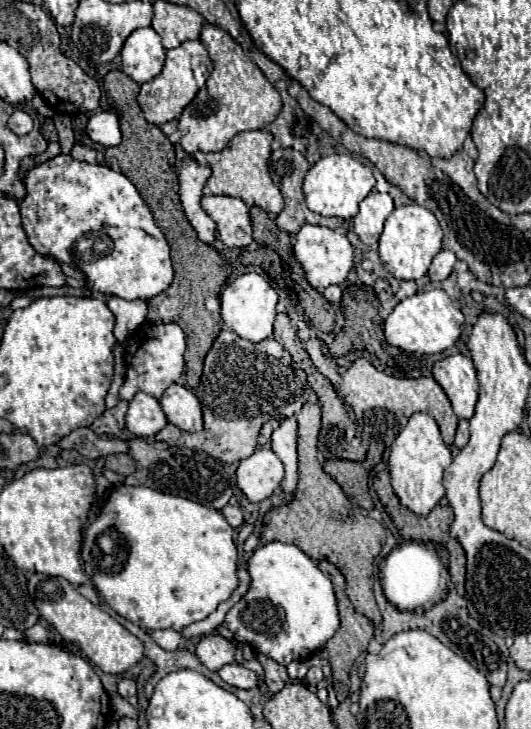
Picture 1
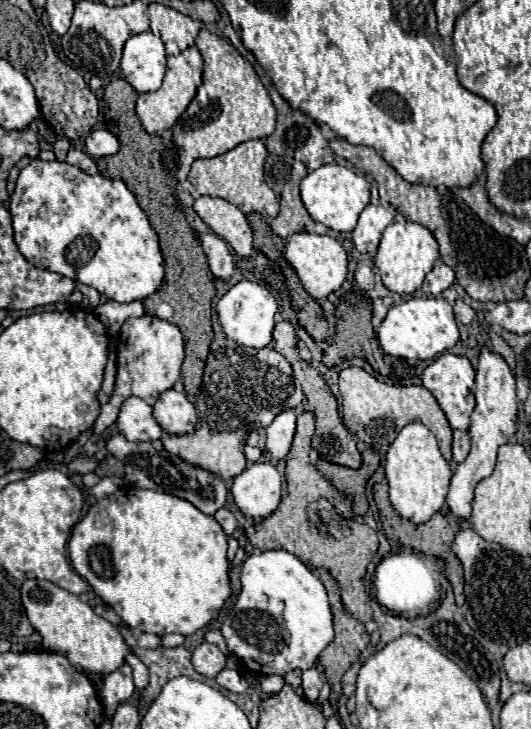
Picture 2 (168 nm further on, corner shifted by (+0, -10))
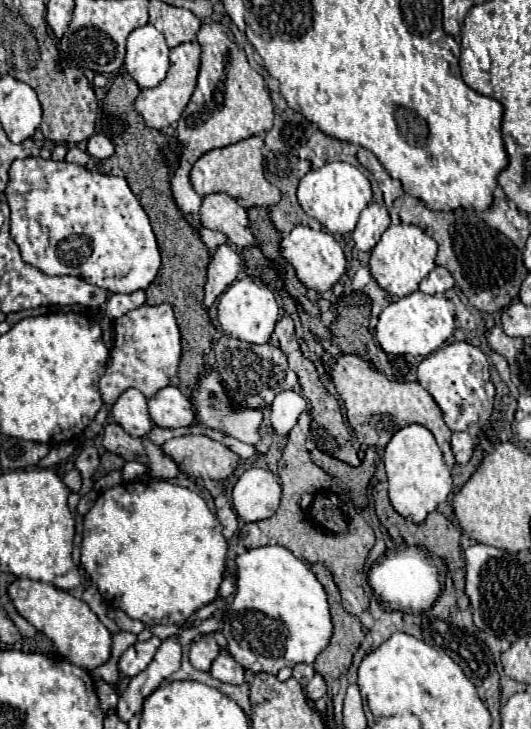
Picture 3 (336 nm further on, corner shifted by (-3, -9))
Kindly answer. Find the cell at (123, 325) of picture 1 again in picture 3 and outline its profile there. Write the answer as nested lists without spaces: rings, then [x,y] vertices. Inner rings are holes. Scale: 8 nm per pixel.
[[[135,291],[131,295],[111,295],[105,303],[105,315],[109,319],[119,319],[127,311],[139,309],[145,303],[145,291]]]

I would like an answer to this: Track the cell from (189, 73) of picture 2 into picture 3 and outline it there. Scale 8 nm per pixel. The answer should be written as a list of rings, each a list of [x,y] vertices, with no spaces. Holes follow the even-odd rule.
[[[197,41],[191,43],[183,43],[175,49],[171,49],[169,59],[171,59],[171,67],[167,71],[167,77],[153,89],[141,89],[137,101],[135,101],[135,109],[143,115],[145,125],[151,129],[167,129],[169,125],[177,123],[177,119],[181,117],[183,109],[187,107],[195,87],[197,87],[197,71],[199,71],[199,55],[201,55],[201,47]]]

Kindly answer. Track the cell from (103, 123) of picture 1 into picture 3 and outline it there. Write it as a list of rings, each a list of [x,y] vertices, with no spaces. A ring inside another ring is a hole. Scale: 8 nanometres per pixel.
[[[93,135],[87,141],[87,153],[91,153],[97,159],[107,159],[113,155],[113,143],[105,135]]]

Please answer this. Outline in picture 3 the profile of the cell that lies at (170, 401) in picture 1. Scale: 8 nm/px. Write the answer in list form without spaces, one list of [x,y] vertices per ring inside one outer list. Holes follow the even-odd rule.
[[[175,385],[163,387],[155,397],[149,399],[149,413],[155,425],[167,429],[189,427],[195,421],[191,401]]]

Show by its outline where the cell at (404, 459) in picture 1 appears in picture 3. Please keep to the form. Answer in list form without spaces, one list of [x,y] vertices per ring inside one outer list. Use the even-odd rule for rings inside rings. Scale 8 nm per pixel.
[[[407,425],[399,429],[385,447],[385,471],[389,479],[389,499],[393,509],[413,523],[425,521],[425,517],[437,509],[451,493],[451,471],[443,461],[443,453],[433,433],[423,425]]]

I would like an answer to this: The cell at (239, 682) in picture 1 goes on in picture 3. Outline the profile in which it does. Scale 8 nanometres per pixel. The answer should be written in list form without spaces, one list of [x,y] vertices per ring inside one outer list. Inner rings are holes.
[[[219,653],[219,657],[213,661],[209,673],[223,683],[245,685],[245,671],[229,653]]]

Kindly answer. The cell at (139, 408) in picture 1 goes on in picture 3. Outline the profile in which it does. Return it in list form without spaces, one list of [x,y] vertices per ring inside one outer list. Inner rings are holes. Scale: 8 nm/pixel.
[[[127,389],[111,407],[113,419],[131,435],[131,437],[145,437],[155,423],[147,411],[147,399],[137,389]]]

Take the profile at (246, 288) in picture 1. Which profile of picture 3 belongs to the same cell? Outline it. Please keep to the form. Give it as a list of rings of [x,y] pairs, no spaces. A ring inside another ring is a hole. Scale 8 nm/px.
[[[250,277],[231,283],[231,287],[219,297],[217,311],[219,311],[221,329],[229,337],[255,343],[255,345],[263,345],[269,341],[273,327],[277,323],[277,317],[279,317],[279,305],[275,301],[275,295],[267,286],[255,282]]]

